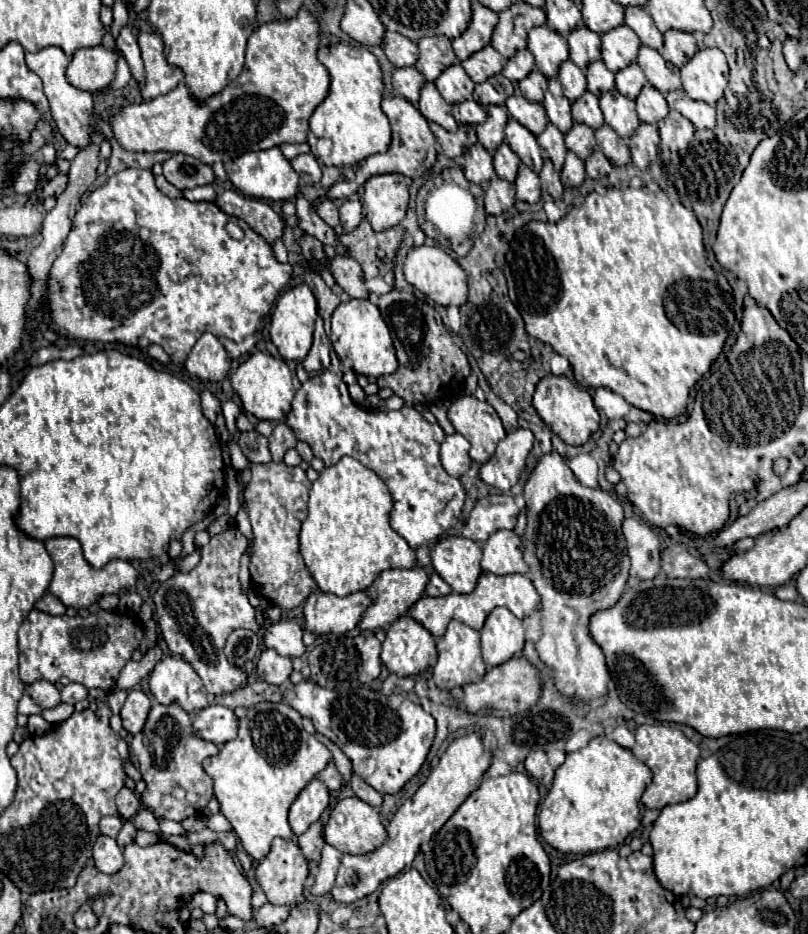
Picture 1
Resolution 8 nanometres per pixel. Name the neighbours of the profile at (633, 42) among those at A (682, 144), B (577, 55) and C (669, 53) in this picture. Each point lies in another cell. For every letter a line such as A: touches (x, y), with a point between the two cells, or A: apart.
A: apart
B: touches (600, 46)
C: apart

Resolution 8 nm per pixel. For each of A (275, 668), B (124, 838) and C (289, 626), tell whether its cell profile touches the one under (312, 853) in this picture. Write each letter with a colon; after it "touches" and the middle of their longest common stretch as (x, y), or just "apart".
A: apart
B: apart
C: apart

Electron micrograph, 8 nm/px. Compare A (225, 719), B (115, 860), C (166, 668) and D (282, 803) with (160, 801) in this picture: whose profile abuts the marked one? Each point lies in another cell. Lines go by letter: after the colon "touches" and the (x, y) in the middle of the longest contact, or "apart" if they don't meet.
A: touches (202, 737)
B: apart
C: touches (172, 703)
D: touches (207, 773)

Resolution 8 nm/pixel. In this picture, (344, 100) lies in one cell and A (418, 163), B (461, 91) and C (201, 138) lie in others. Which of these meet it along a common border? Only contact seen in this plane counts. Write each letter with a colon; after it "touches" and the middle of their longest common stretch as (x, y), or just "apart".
A: touches (390, 135)
B: apart
C: touches (327, 92)

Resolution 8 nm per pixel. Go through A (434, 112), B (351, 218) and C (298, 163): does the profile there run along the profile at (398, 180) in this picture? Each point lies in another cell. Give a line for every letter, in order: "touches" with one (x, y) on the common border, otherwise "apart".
A: apart
B: touches (362, 207)
C: apart

